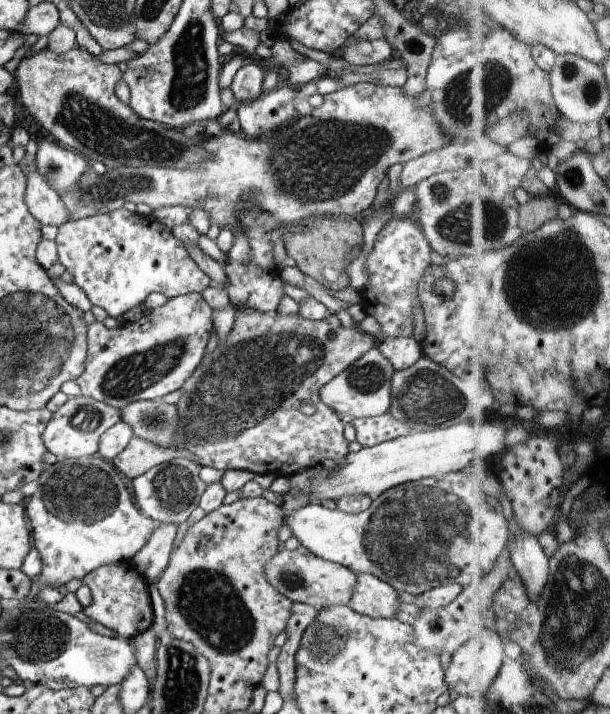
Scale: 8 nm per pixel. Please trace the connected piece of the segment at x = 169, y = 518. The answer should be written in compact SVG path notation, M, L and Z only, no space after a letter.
M174 456L145 474L134 479L134 498L139 510L152 520L178 526L186 521L199 507L201 495L205 492L206 484L200 479L201 467L186 458Z

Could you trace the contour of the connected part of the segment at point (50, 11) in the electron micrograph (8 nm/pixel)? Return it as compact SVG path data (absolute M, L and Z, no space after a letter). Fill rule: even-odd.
M44 1L38 5L30 6L22 26L18 26L16 30L26 36L38 34L40 38L50 34L60 23L58 8L52 2Z

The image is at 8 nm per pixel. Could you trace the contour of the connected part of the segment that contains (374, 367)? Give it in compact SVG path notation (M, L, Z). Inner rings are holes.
M376 346L330 379L320 389L320 400L338 414L344 424L354 419L383 415L389 412L390 402L393 401L391 378L394 371L391 362Z

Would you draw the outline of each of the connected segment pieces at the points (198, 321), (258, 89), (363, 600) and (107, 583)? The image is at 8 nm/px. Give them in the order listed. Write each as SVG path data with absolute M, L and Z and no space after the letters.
M192 292L170 298L164 306L147 311L141 319L134 320L132 323L122 324L114 329L106 328L103 322L95 321L87 328L88 357L85 372L76 380L78 385L81 387L81 395L92 398L94 401L99 401L103 404L112 406L114 409L122 410L128 404L145 399L155 400L156 398L162 398L163 396L182 388L182 386L188 381L188 378L192 376L194 370L196 370L196 368L201 364L204 356L206 356L207 345L214 332L212 312L212 308L210 308L208 302L204 300L201 294L198 292Z
M248 61L236 72L232 85L229 87L234 93L236 102L247 102L255 100L262 94L263 82L267 69L264 69L256 62Z
M368 573L357 574L352 601L348 606L372 618L396 617L401 607L399 592L387 582Z
M132 560L103 565L83 580L92 591L92 604L84 609L92 621L116 632L119 637L135 638L153 624L153 609L147 581L135 570Z

